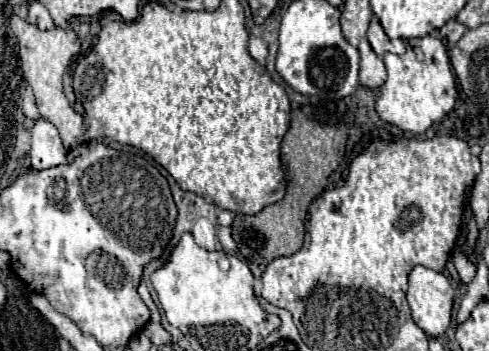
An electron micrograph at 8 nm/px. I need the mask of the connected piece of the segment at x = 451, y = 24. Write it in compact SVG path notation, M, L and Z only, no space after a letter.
M450 19L450 21L440 29L440 35L448 41L450 47L454 47L454 45L458 43L458 39L464 35L464 31L466 31L466 27L464 27L462 23L458 23L456 19Z

